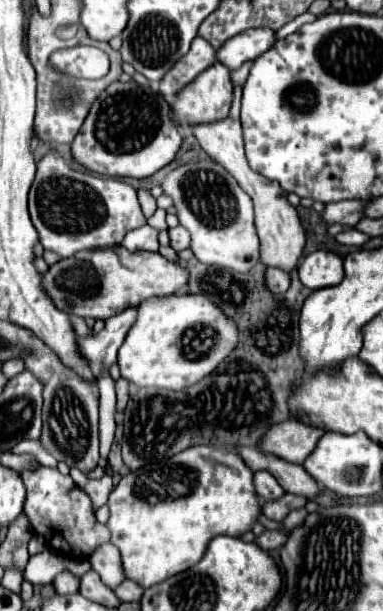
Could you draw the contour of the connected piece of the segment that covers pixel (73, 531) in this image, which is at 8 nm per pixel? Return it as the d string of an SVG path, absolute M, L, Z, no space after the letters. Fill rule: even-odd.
M41 466L35 472L21 472L21 478L27 488L23 512L29 518L33 532L43 536L51 550L65 556L89 558L97 546L109 542L109 528L97 522L91 498L71 480L71 476L63 476L57 468Z

